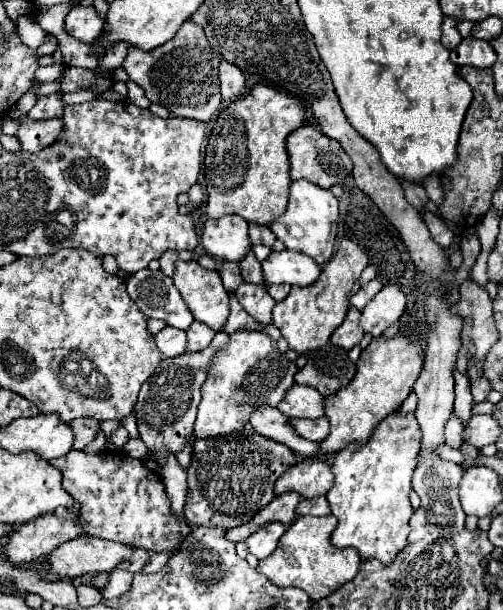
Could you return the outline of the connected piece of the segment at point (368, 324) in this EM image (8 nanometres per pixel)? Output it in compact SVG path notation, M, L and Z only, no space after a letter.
M385 286L365 306L359 324L365 332L379 338L385 328L399 320L401 310L405 310L405 294L397 286Z

